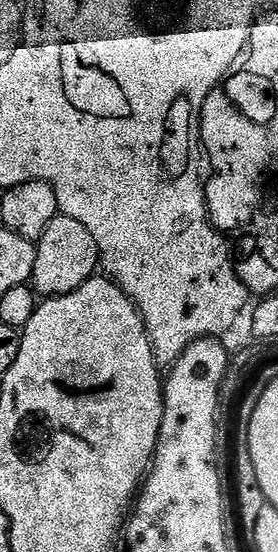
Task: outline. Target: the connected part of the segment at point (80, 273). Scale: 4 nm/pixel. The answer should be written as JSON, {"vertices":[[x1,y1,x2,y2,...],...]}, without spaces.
{"vertices":[[58,213,57,218,47,224,47,232,43,232,36,243,37,255,31,286,42,299,58,298,75,292,75,288,98,273,101,257,95,236,91,236,91,232,87,232,87,228,79,224,79,220,71,220,71,216]]}

